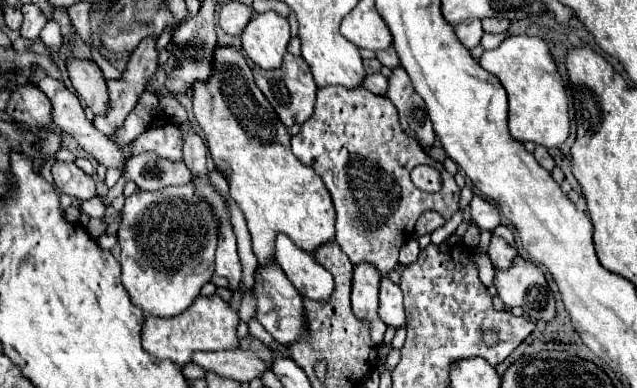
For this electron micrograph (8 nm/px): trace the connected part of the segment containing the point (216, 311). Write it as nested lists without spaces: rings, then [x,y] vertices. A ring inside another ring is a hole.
[[[219,295],[211,297],[197,297],[195,303],[183,311],[181,315],[163,319],[149,315],[143,325],[143,349],[157,359],[171,359],[179,367],[191,363],[191,355],[195,351],[223,351],[223,349],[237,349],[237,323],[239,315],[231,309]]]

